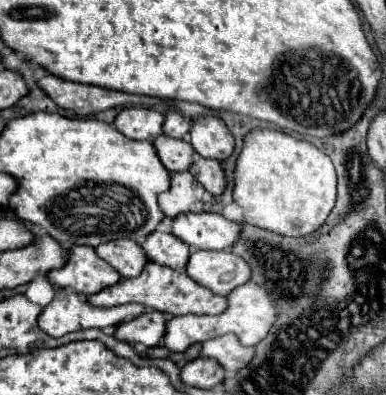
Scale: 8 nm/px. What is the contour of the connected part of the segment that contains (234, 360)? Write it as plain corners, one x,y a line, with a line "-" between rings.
224,335
218,339
210,339
202,343
202,357
218,361
226,373
234,373
246,363
250,363
250,355
254,355
254,347
244,347
234,339
234,335

